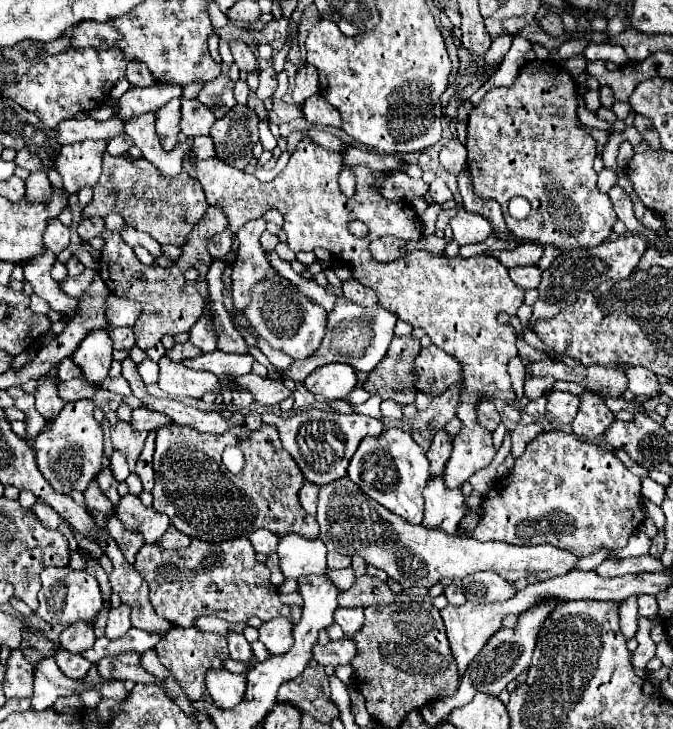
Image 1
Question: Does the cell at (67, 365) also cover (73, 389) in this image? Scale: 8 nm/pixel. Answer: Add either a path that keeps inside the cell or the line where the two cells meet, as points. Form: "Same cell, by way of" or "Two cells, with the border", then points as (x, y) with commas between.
Two cells, with the border (58, 381), (65, 382), (74, 378), (79, 378), (81, 375)

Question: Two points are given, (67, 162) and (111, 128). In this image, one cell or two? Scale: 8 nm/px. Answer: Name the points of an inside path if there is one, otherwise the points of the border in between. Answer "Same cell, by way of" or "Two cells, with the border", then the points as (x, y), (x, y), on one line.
Two cells, with the border (60, 146), (74, 145), (76, 142), (83, 142), (89, 139), (105, 140), (107, 143)

